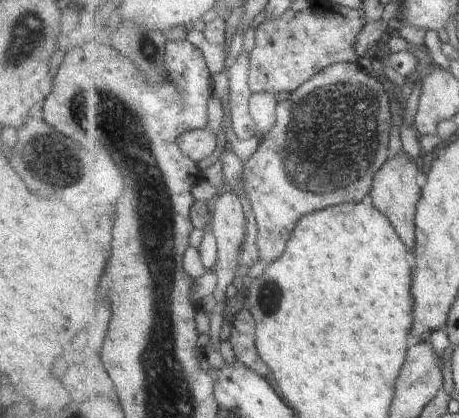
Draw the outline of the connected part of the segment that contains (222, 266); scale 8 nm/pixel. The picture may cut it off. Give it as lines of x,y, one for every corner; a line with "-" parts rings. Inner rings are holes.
225,188
219,197
212,229
219,245
219,262
215,271
221,282
227,282
231,292
234,288
229,282
238,281
237,270
249,233
249,216
243,198
235,190

